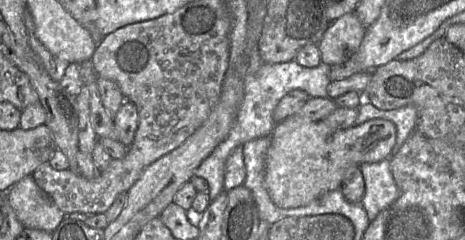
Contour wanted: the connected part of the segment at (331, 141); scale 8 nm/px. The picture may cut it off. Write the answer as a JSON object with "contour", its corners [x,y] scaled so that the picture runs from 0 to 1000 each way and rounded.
{"contour":[[[628,479],[591,517],[581,563],[581,608],[570,663],[568,750],[587,846],[602,867],[641,867],[686,829],[699,804],[733,779],[744,717],[761,692],[809,679],[839,658],[852,600],[852,525],[828,496],[802,496],[748,538],[716,542],[695,504],[665,504]]]}

